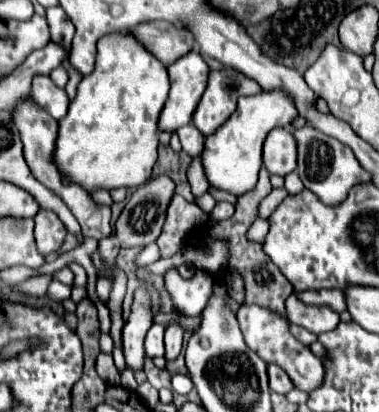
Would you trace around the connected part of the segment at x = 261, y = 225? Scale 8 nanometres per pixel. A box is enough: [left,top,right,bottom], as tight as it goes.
[249,219,269,241]

